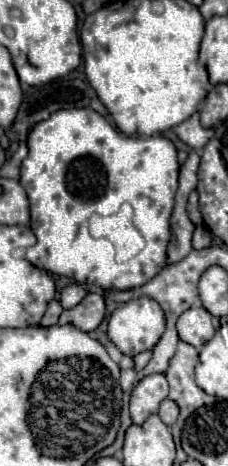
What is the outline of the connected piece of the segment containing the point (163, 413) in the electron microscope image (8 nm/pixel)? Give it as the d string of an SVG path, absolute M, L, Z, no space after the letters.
M164 400L162 404L160 404L160 410L158 410L158 416L162 418L162 422L164 424L174 424L176 422L176 418L178 418L178 404L174 402L174 400Z

